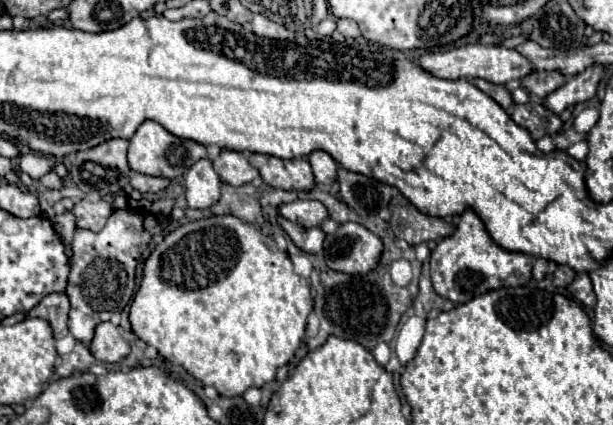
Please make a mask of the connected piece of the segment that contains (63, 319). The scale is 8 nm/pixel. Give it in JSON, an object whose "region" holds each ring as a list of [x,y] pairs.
{"region":[[[52,293],[44,297],[34,309],[30,309],[28,317],[40,317],[50,323],[54,337],[60,339],[68,335],[68,311],[70,311],[70,301],[64,293]]]}

